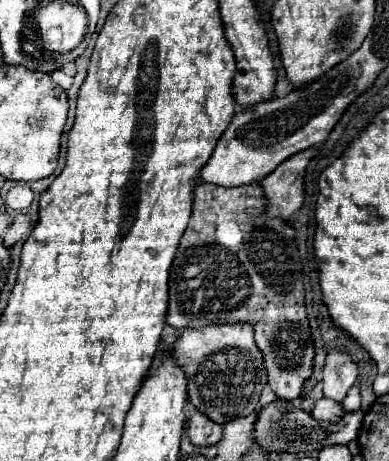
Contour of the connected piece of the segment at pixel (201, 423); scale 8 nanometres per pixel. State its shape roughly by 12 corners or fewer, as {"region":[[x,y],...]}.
{"region":[[200,411],[188,419],[186,433],[194,445],[216,445],[222,425]]}

